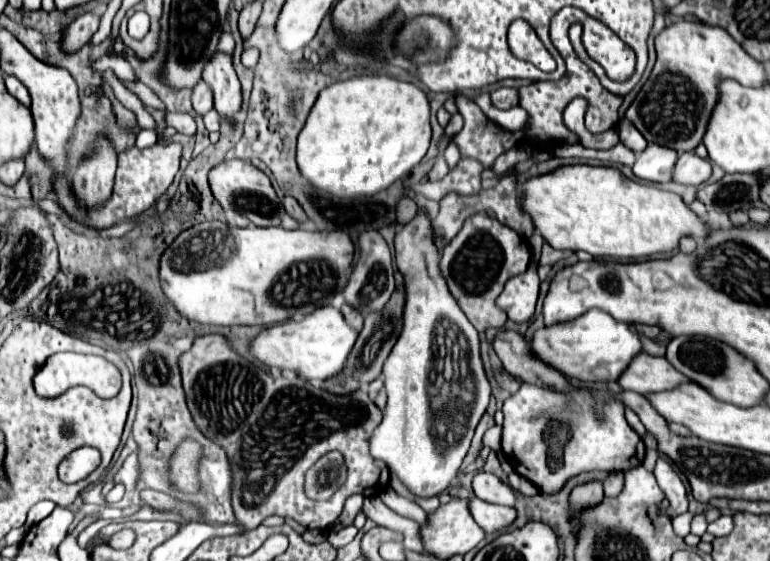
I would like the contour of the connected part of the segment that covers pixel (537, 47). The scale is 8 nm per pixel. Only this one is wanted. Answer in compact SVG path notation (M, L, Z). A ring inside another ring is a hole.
M517 19L509 27L509 49L517 59L529 61L541 71L555 71L555 59L549 55L549 51L543 47L543 43L537 39L535 31L529 27L527 21Z

